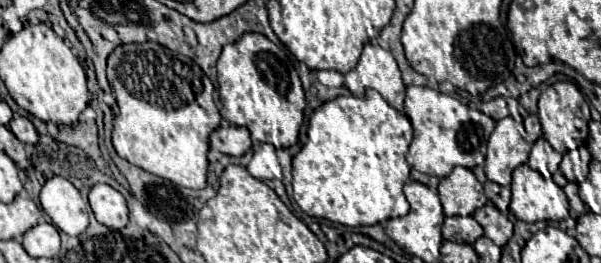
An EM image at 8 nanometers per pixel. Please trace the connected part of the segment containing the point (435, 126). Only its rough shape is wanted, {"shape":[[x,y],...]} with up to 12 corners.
{"shape":[[407,86],[411,168],[445,178],[485,162],[495,120]]}

